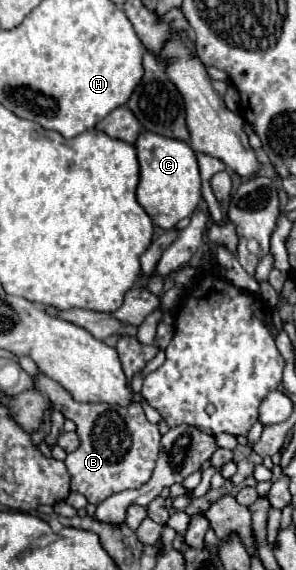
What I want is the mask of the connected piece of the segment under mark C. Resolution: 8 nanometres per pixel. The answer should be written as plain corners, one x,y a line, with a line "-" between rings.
149,131
139,135
135,147
141,165
137,201
155,225
159,225
161,229
173,229
175,223
189,217
201,201
201,175
195,151
185,141
163,137

